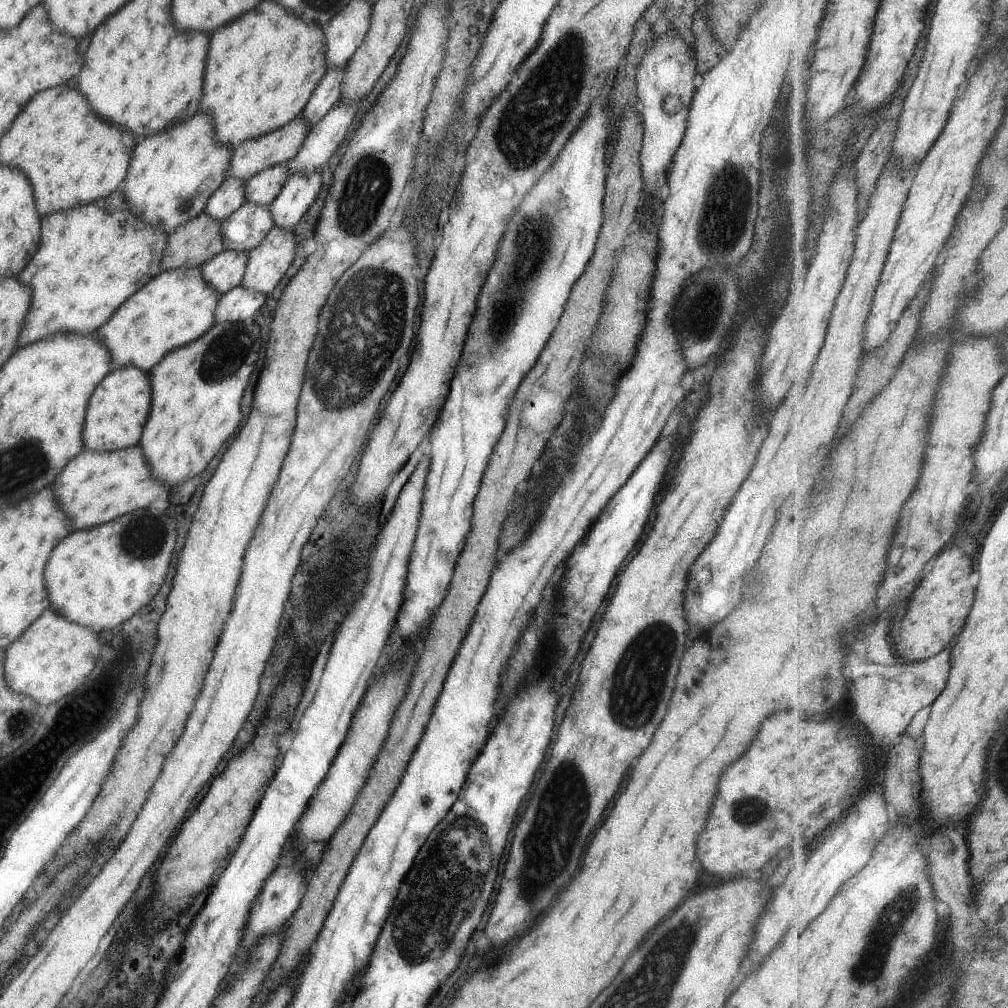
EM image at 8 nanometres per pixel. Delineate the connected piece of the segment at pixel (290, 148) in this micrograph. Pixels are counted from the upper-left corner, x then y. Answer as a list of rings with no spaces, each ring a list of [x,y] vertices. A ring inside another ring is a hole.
[[[299,115],[273,132],[268,132],[254,139],[244,140],[233,148],[228,169],[226,170],[226,177],[245,182],[264,168],[287,162],[297,154],[310,128],[311,126]]]

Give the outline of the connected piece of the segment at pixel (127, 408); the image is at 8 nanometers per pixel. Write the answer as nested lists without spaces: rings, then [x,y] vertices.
[[[135,367],[113,368],[89,395],[82,428],[83,449],[111,452],[137,445],[150,411],[148,375]]]

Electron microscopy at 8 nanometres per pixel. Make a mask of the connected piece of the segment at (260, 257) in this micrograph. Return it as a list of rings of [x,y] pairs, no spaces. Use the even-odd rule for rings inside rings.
[[[273,225],[248,257],[239,285],[269,294],[294,259],[296,244],[293,230]]]

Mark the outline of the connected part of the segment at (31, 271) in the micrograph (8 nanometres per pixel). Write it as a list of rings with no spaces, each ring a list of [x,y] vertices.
[[[119,190],[95,200],[95,204],[89,202],[41,218],[39,248],[19,274],[21,284],[33,290],[17,338],[19,346],[59,330],[93,334],[128,296],[161,271],[160,260],[168,239],[166,232],[145,225],[130,211]]]

